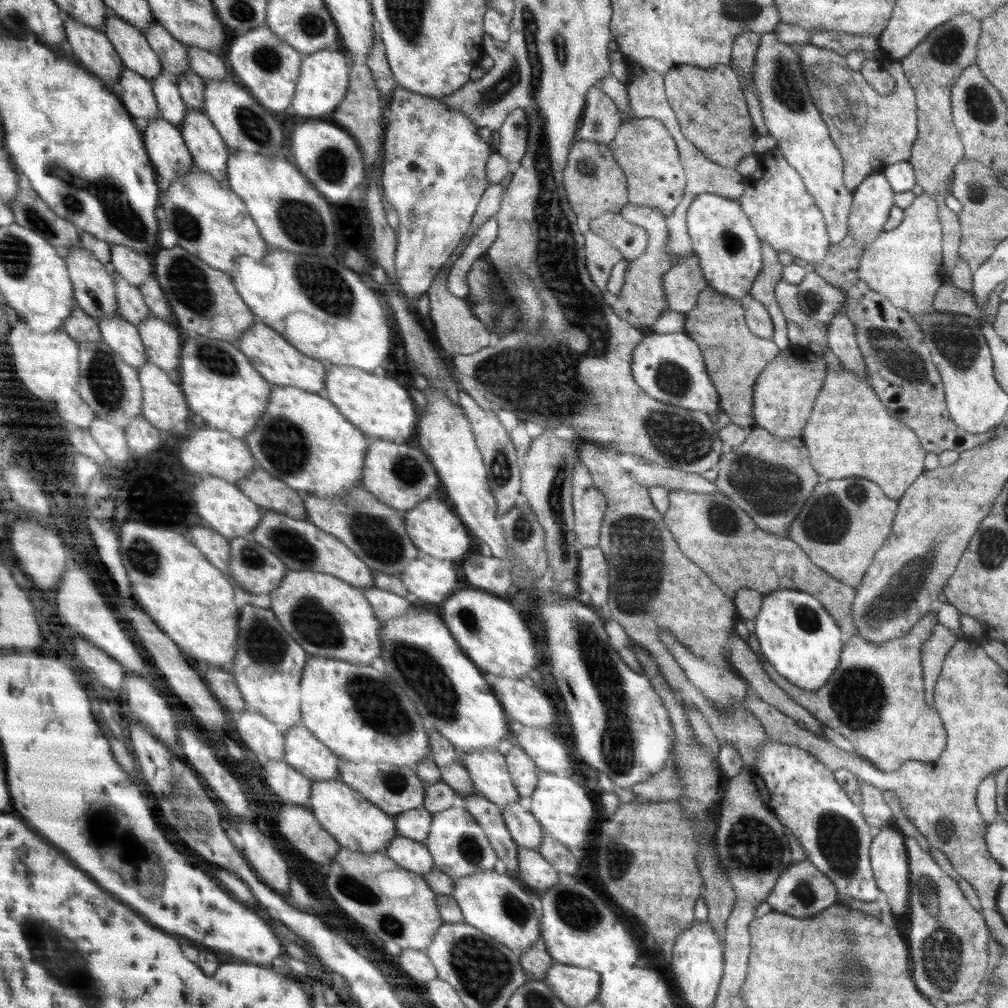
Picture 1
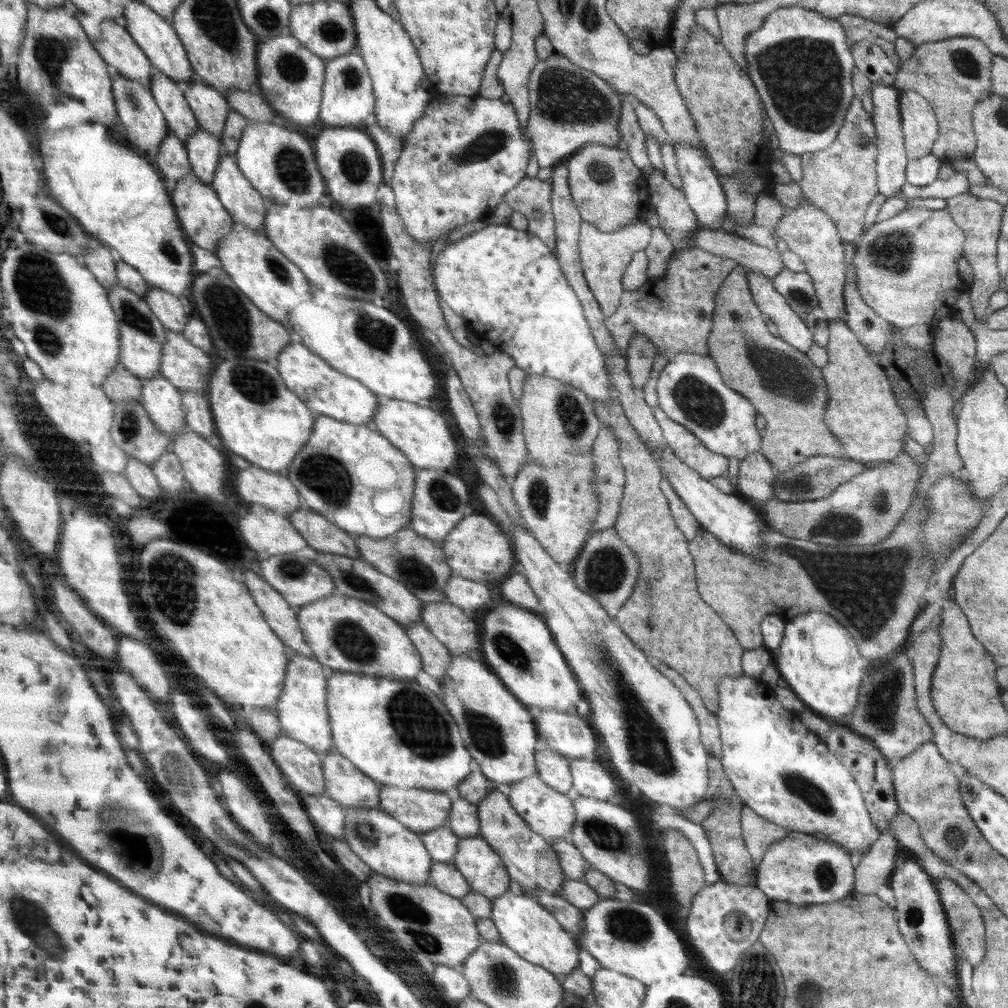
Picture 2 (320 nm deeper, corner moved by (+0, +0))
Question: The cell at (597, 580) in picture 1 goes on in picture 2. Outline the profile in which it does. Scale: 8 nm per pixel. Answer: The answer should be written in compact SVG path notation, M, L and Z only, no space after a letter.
M614 527L592 532L585 542L574 564L575 585L586 594L591 594L611 616L615 617L621 606L633 593L639 575L639 558L633 554L628 545L618 536Z

